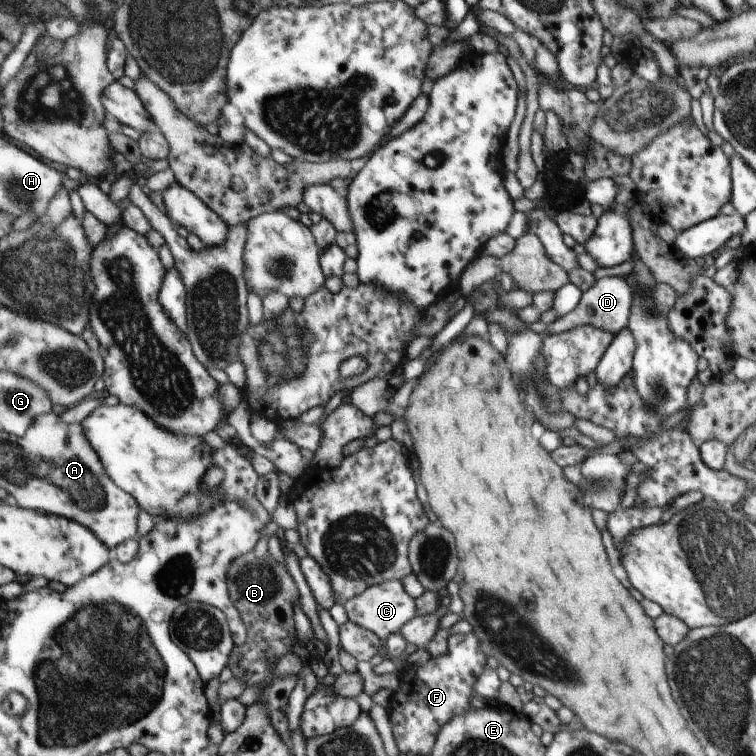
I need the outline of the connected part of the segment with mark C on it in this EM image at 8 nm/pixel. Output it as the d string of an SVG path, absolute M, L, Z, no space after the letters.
M397 579L388 580L370 586L363 593L347 599L342 606L345 609L345 614L349 621L374 632L377 638L384 642L384 644L380 644L378 650L379 655L383 659L391 661L396 667L402 667L405 664L406 655L391 656L386 648L387 637L393 633L397 633L410 618L415 616L416 608L414 598L409 597L405 593L400 581Z

